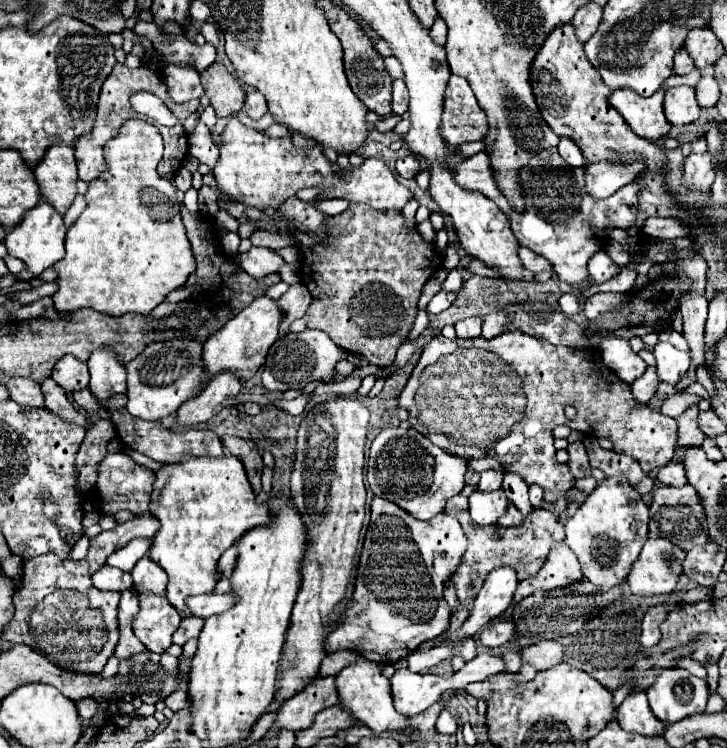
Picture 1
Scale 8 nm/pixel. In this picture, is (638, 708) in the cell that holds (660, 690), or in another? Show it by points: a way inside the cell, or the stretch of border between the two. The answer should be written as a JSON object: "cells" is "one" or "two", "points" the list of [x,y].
{"cells":"two","points":[[646,691],[649,707],[651,708],[652,714],[655,715],[657,719],[660,719],[663,723],[666,724]]}

